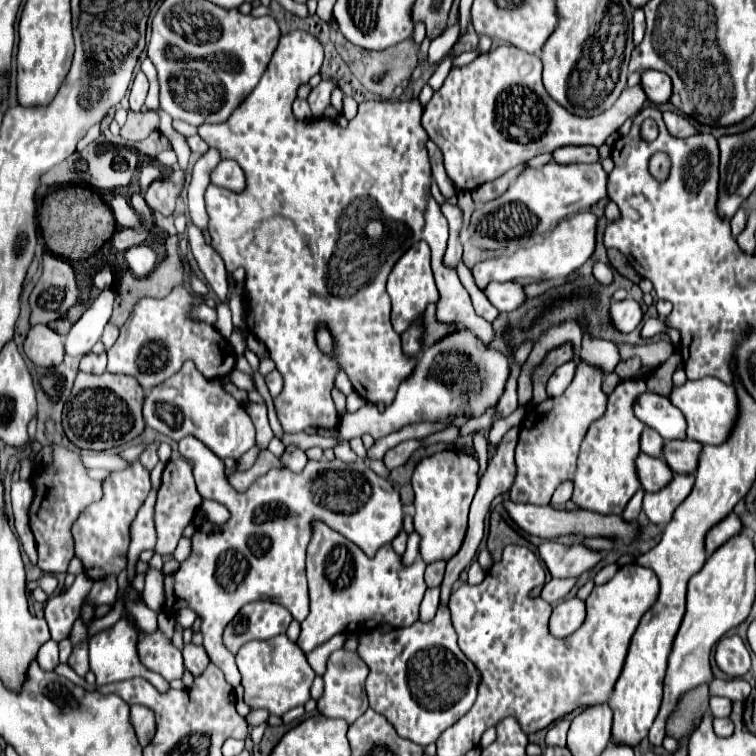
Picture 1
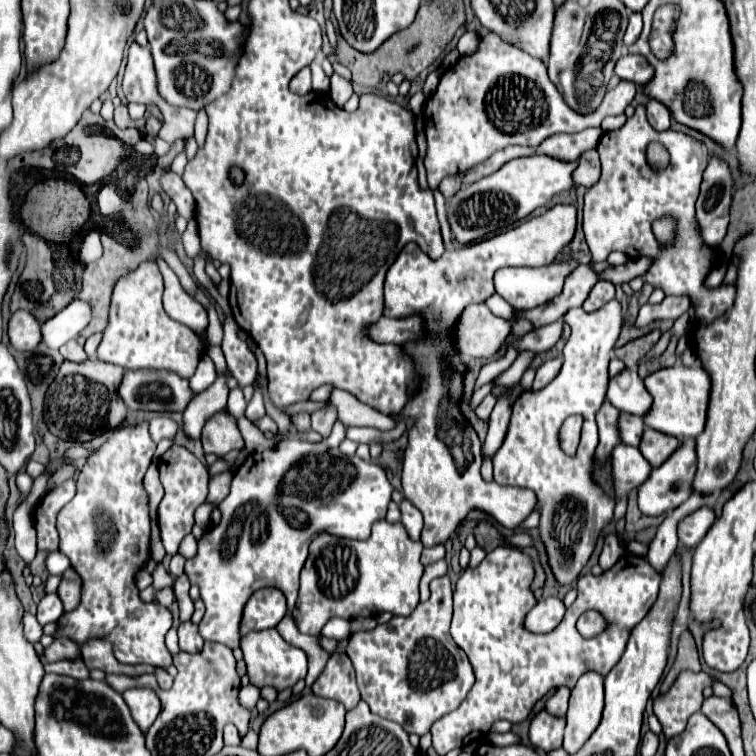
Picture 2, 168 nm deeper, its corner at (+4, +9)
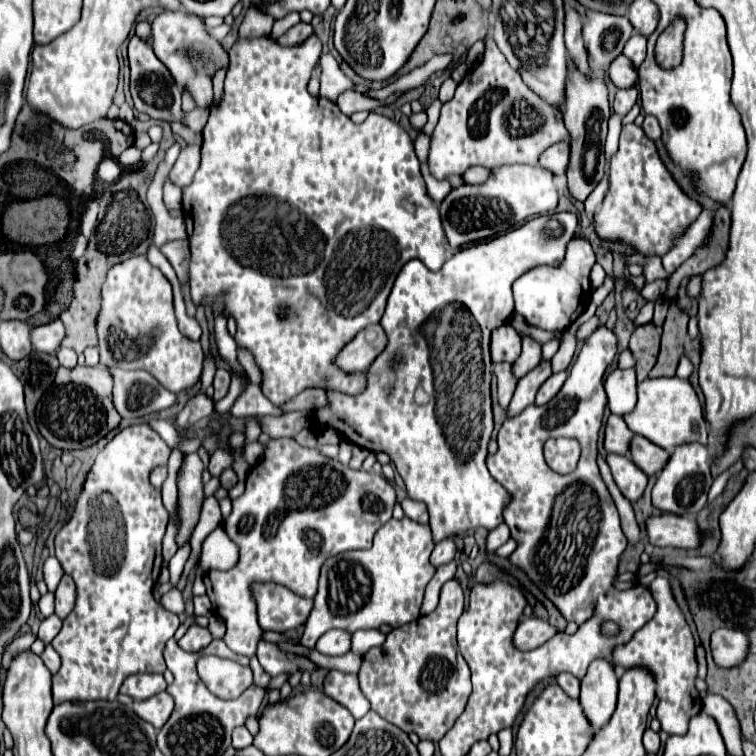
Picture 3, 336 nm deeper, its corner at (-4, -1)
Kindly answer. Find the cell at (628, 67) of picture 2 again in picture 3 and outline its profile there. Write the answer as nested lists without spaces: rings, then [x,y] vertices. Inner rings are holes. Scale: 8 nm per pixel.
[[[624,54],[616,56],[610,62],[608,74],[610,74],[610,80],[614,82],[616,88],[632,88],[636,84],[636,70],[632,68],[632,62]]]

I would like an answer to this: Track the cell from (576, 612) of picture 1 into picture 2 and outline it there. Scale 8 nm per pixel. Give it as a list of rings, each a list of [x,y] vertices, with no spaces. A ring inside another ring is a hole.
[[[544,598],[540,600],[530,612],[528,618],[524,622],[524,626],[528,626],[528,630],[532,632],[550,632],[552,628],[556,628],[562,618],[566,614],[566,606],[560,598]]]

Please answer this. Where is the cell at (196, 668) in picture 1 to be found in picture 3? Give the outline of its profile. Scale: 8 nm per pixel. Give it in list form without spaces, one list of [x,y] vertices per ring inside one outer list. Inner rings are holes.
[[[192,624],[188,632],[178,640],[180,648],[186,652],[200,652],[212,642],[212,634],[208,628],[202,628],[198,624]]]

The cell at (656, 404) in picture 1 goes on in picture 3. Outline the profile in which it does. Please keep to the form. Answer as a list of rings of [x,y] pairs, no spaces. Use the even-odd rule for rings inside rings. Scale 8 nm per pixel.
[[[614,368],[606,380],[604,390],[608,396],[608,406],[612,414],[624,416],[624,412],[630,412],[636,404],[636,372],[634,368]]]

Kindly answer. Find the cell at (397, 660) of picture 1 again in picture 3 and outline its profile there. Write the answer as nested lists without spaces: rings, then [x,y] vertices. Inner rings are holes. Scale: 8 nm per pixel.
[[[448,580],[440,590],[440,602],[434,612],[428,616],[420,616],[412,624],[404,624],[392,630],[386,642],[378,648],[372,648],[360,668],[360,688],[364,696],[370,700],[372,710],[378,712],[390,724],[396,724],[404,732],[416,732],[420,740],[438,742],[456,722],[456,718],[466,708],[466,700],[472,692],[470,684],[470,670],[464,658],[458,654],[456,648],[456,622],[464,612],[464,594],[456,580]]]

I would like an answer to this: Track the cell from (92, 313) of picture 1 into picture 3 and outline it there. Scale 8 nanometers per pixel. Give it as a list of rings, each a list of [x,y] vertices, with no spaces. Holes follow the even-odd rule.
[[[52,320],[36,326],[30,330],[30,340],[38,352],[56,352],[60,348],[60,340],[64,340],[64,324],[60,324],[60,320]]]

